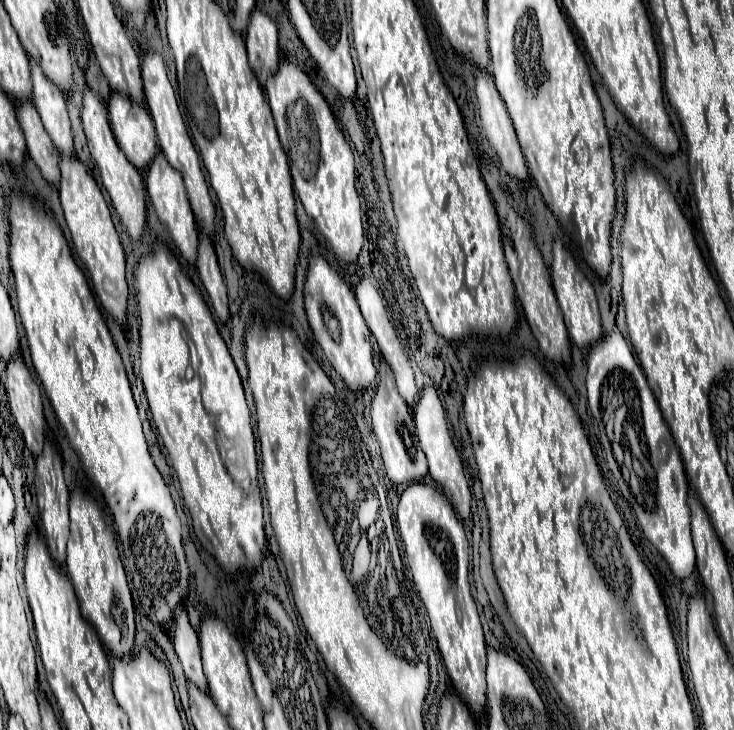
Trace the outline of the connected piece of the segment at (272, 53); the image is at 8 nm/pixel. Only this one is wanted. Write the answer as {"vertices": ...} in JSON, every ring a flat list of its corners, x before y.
{"vertices":[[255,8,247,28,247,54,249,54,249,64,257,74,261,86,265,84,267,76,277,68,279,62,277,40,279,32,271,16,265,10]]}

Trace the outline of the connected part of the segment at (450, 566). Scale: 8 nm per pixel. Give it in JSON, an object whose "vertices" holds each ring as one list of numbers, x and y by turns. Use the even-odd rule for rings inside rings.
{"vertices":[[411,484,401,494,395,522,405,546,405,566,413,574,415,588,427,608,447,674,455,690,461,694,463,702,471,708,473,714,477,714,487,702,487,646,483,626,479,622,477,604,471,596,469,586,471,554,465,528,457,520,457,514,445,494,427,484]]}

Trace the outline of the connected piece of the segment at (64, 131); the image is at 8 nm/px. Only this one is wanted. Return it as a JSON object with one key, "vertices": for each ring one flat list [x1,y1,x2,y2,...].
{"vertices":[[31,60,31,76,33,76,33,104,39,110,45,130,55,142,57,150,65,156,73,154,73,136,67,114,67,98,65,94,43,74,39,64]]}

